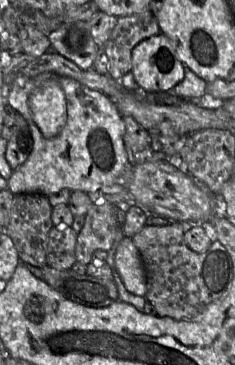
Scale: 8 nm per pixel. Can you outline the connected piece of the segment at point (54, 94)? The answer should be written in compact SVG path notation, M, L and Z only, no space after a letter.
M46 81L29 97L33 119L45 138L55 137L66 122L65 95L57 81Z

